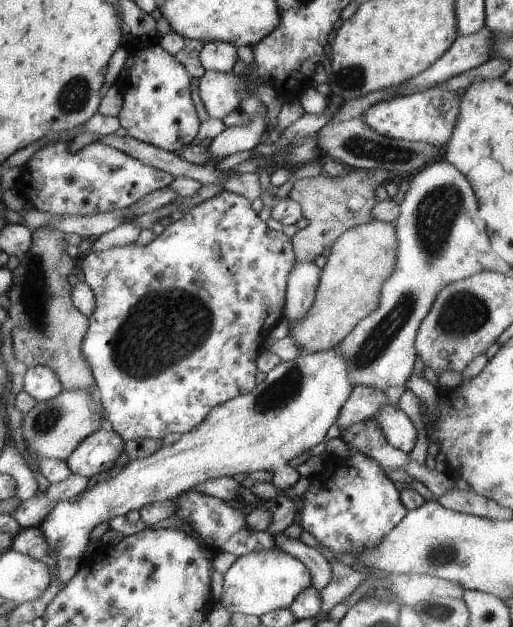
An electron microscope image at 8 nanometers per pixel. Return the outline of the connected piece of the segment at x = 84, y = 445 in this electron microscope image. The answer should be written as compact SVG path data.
M105 426L80 440L64 461L71 473L89 479L113 466L119 454L124 452L123 444L121 437Z

